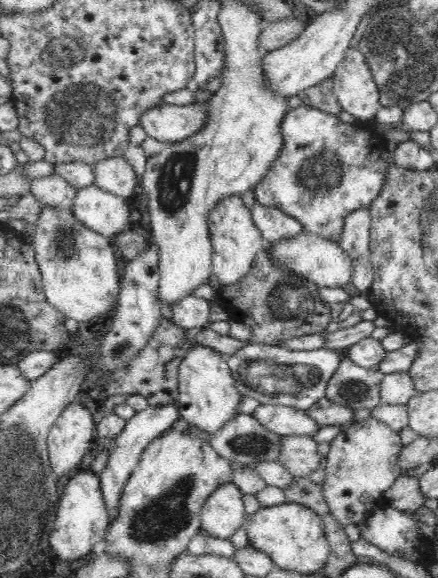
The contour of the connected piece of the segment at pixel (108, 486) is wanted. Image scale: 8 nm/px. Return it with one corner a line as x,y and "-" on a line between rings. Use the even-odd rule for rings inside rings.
177,402
165,404
165,406
149,406
141,412
136,412
133,418
127,420
125,428
116,436
116,445
112,450
103,472
99,474
101,481
101,492
106,503
110,522
119,517
119,508
123,488
127,480
131,478
131,472
139,464
139,456
143,454
144,448
154,439
161,435
165,430
171,428
180,416

